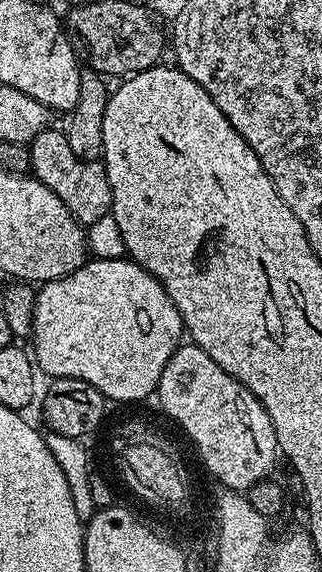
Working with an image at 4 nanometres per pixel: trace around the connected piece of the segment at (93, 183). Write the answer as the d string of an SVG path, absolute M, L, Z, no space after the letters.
M49 128L43 130L30 144L31 149L31 173L66 208L70 211L81 226L87 227L94 224L94 220L102 220L102 216L110 213L112 208L112 193L110 192L110 180L104 171L103 161L86 162L84 159L74 156L74 148L70 148L70 140L63 129Z

